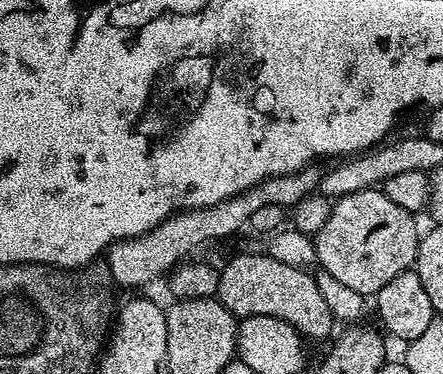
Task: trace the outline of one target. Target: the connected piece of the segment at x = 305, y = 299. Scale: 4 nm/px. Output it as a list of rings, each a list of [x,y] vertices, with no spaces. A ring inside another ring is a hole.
[[[263,252],[240,253],[220,269],[216,297],[237,319],[270,315],[293,325],[305,338],[333,336],[334,318],[307,268],[290,267]],[[261,253],[261,254],[260,254]],[[332,333],[332,334],[331,334]]]

